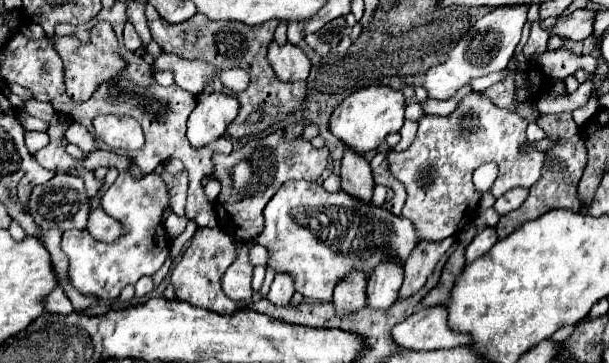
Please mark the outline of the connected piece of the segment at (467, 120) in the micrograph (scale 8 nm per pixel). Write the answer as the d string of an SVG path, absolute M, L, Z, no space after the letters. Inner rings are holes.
M481 92L465 94L449 116L419 118L419 130L413 144L403 152L389 152L389 168L407 190L403 216L415 224L421 240L437 242L455 236L473 220L481 192L475 190L471 176L481 164L495 162L499 166L499 176L491 186L495 198L515 186L529 188L539 180L545 152L535 148L523 152L523 146L529 144L525 138L527 124L529 122L523 116L513 110L497 108Z

